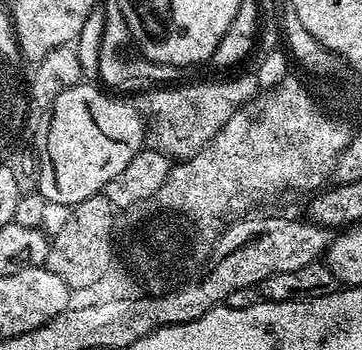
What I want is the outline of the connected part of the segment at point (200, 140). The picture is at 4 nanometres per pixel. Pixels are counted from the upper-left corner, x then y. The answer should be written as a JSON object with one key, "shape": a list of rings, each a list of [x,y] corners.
{"shape":[[[254,73],[223,78],[220,82],[191,82],[188,86],[168,84],[158,90],[138,95],[137,109],[143,120],[145,142],[150,149],[166,154],[172,160],[191,158],[214,138],[217,131],[246,102],[260,93]]]}

